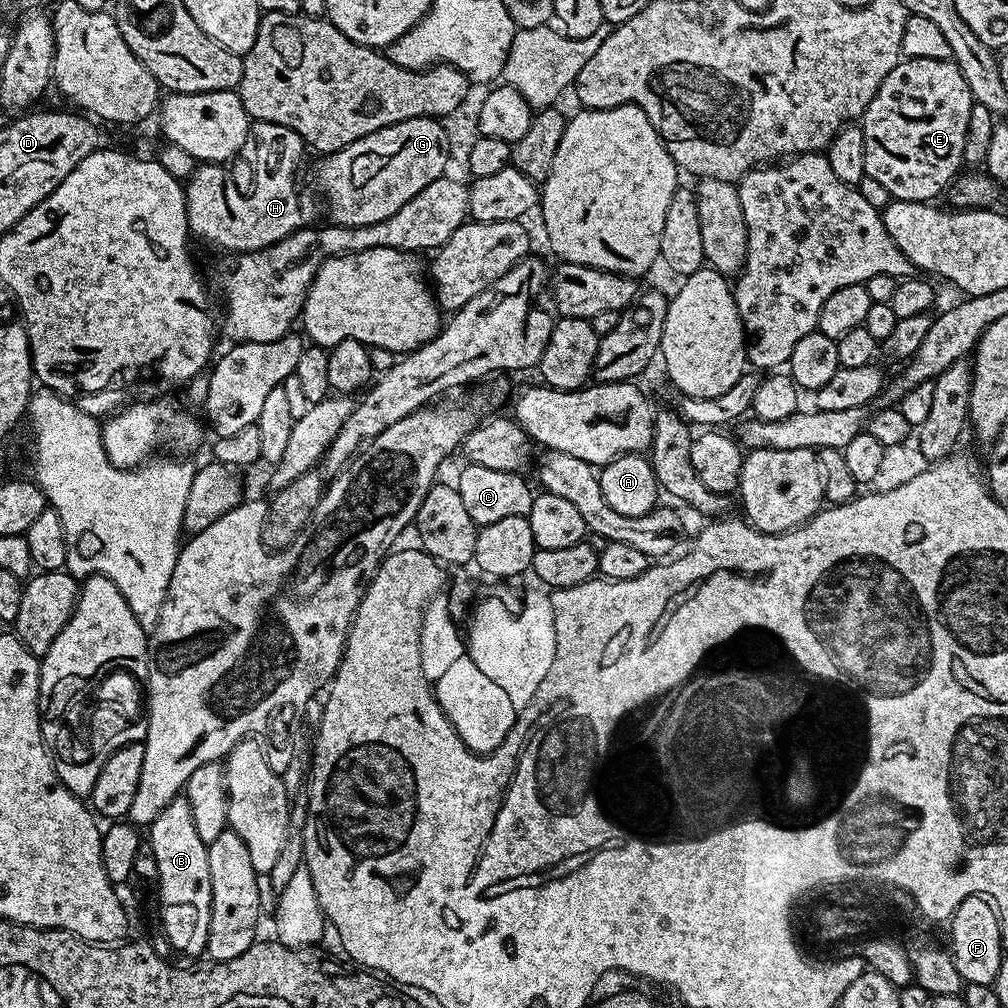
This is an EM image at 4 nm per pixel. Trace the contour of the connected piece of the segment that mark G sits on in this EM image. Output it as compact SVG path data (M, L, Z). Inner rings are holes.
M419 116L391 124L346 146L341 152L325 155L320 176L324 179L324 196L328 199L331 223L353 228L370 226L374 222L382 222L382 218L390 218L390 214L394 214L394 210L402 210L402 206L406 206L406 202L410 202L418 190L426 190L430 182L444 175L446 156L446 130L439 119L431 116Z

